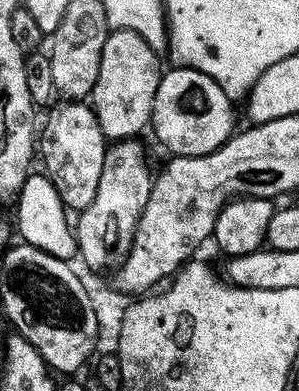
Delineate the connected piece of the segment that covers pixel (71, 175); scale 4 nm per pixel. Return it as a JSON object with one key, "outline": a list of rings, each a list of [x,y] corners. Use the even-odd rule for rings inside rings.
{"outline":[[[67,100],[60,104],[51,111],[46,130],[43,133],[41,130],[40,153],[41,157],[43,153],[42,161],[46,164],[45,172],[54,182],[66,209],[81,211],[88,208],[96,196],[108,140],[89,104],[81,100]]]}

